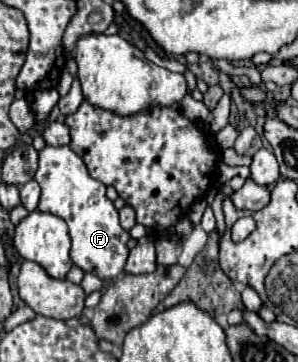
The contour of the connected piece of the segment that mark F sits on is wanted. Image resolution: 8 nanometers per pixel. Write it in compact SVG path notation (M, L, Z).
M45 147L39 151L39 169L35 173L35 181L41 185L41 201L39 211L61 217L73 241L71 259L83 269L83 273L97 275L103 283L113 281L123 273L125 261L129 257L129 231L119 225L119 213L113 207L113 201L105 195L105 185L93 179L83 163L83 159L69 147Z

